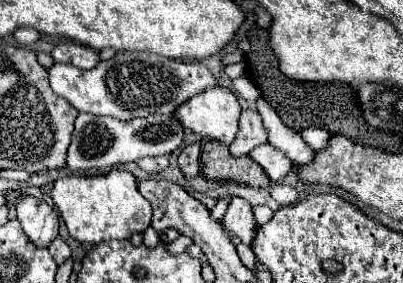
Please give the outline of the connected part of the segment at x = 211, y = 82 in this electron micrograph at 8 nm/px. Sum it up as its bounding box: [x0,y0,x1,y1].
[49,51,217,121]

